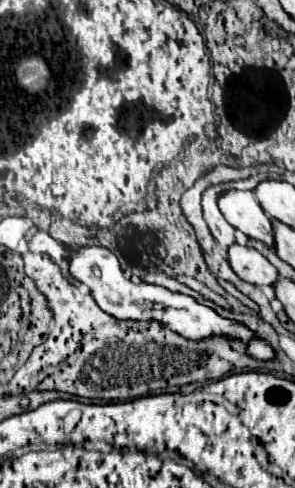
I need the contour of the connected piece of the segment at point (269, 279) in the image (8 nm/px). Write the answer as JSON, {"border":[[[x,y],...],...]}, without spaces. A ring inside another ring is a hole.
{"border":[[[233,243],[227,249],[227,259],[231,269],[237,273],[239,279],[253,283],[253,285],[273,285],[277,281],[277,269],[253,247],[243,247]]]}

